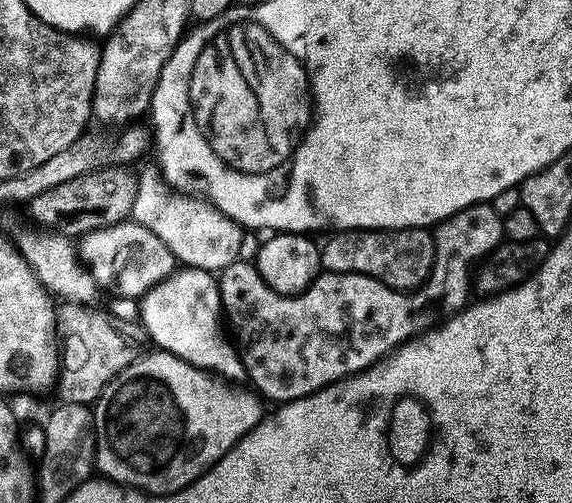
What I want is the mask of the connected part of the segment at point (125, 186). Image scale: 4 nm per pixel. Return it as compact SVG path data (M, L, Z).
M104 166L101 170L76 176L64 184L56 184L56 188L48 192L40 192L40 196L28 203L28 209L38 221L35 223L53 228L59 234L81 236L90 230L99 230L127 221L131 217L136 201L138 177L130 166Z

